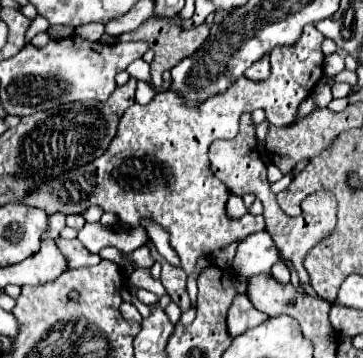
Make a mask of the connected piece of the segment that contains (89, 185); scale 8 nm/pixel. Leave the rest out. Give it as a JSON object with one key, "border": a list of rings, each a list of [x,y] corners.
{"border":[[[307,25],[307,29],[303,27],[301,39],[295,45],[283,45],[283,47],[273,49],[271,75],[265,81],[249,81],[247,77],[239,77],[229,89],[225,89],[219,95],[209,97],[203,103],[187,101],[179,91],[167,91],[167,93],[157,93],[153,101],[147,105],[137,105],[137,103],[131,105],[119,119],[119,127],[109,149],[99,159],[81,167],[69,169],[61,173],[59,177],[39,183],[35,189],[31,189],[25,195],[21,203],[43,209],[47,215],[83,213],[93,203],[93,205],[99,205],[103,211],[115,213],[119,221],[123,221],[129,227],[139,227],[139,221],[143,217],[151,217],[169,233],[171,247],[179,255],[181,268],[187,275],[190,275],[201,255],[209,255],[215,249],[227,247],[233,241],[241,241],[243,237],[265,229],[265,221],[261,215],[255,217],[247,213],[241,219],[229,219],[225,215],[225,201],[229,197],[229,191],[213,175],[209,167],[209,157],[207,157],[209,145],[217,139],[233,139],[239,129],[239,115],[251,113],[255,109],[263,109],[267,121],[275,127],[285,127],[285,125],[295,123],[299,105],[303,103],[303,99],[309,97],[309,93],[315,89],[319,79],[323,77],[325,55],[321,51],[321,43],[323,43],[323,35],[313,25]]]}

